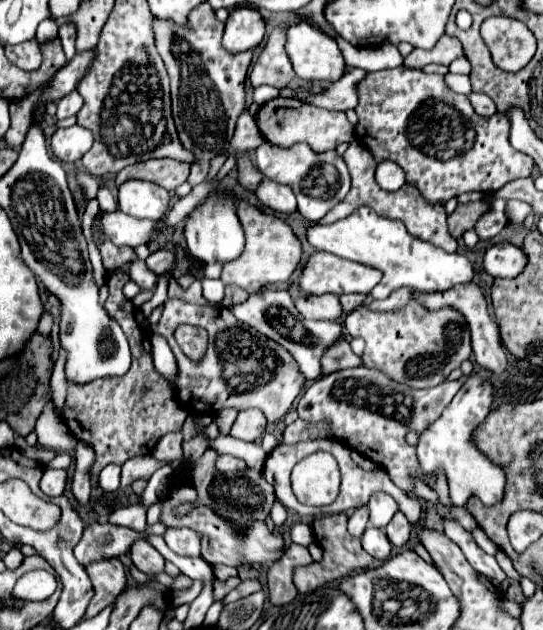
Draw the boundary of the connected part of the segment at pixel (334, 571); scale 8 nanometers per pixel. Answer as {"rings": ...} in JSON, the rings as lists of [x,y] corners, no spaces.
{"rings":[[[323,515],[323,517],[315,517],[313,523],[311,523],[311,527],[313,527],[315,541],[323,549],[323,559],[319,563],[311,563],[307,567],[297,567],[295,569],[293,581],[295,581],[295,587],[297,587],[297,591],[301,595],[317,589],[319,585],[343,579],[349,573],[357,571],[357,569],[367,569],[367,567],[373,565],[373,557],[369,553],[365,553],[365,549],[361,547],[361,541],[357,537],[349,535],[349,531],[347,531],[347,515]]]}

